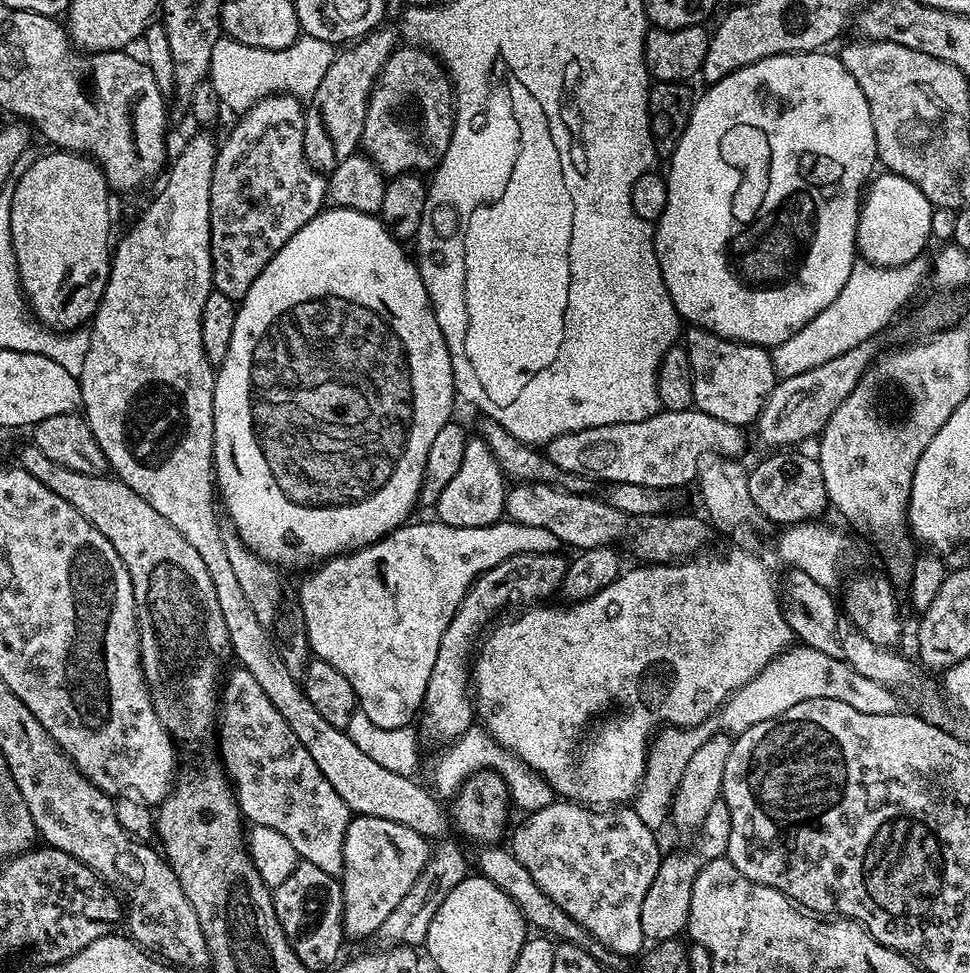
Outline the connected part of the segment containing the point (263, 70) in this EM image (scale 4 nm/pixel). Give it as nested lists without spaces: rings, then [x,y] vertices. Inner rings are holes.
[[[310,35],[300,39],[300,48],[292,44],[292,52],[285,48],[255,48],[231,38],[221,38],[213,48],[210,87],[223,107],[225,104],[235,114],[244,114],[253,102],[248,98],[254,98],[254,88],[273,88],[277,94],[291,94],[296,88],[308,88],[311,92],[318,90],[337,55],[337,49],[330,42],[316,40]]]

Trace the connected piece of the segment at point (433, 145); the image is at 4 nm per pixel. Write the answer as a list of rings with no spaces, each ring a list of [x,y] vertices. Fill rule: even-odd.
[[[397,47],[382,66],[368,95],[364,129],[360,134],[363,155],[377,172],[388,178],[415,172],[431,173],[440,165],[440,159],[448,149],[447,135],[432,135],[446,128],[443,112],[444,99],[450,96],[449,81],[444,70],[427,51],[407,47]]]

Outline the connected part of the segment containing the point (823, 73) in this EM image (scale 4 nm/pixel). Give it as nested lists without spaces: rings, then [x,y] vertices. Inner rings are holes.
[[[824,50],[791,52],[785,56],[759,60],[722,78],[717,84],[707,85],[708,93],[701,100],[699,97],[692,105],[686,134],[682,134],[682,142],[678,142],[670,157],[669,164],[672,165],[666,171],[666,210],[662,210],[660,219],[654,224],[656,257],[662,270],[662,278],[666,282],[666,290],[670,290],[670,298],[681,321],[687,322],[691,327],[712,332],[723,340],[755,344],[771,350],[777,344],[785,344],[798,329],[806,326],[819,312],[826,310],[826,306],[830,306],[834,298],[838,298],[842,286],[846,286],[850,278],[852,266],[858,260],[856,224],[860,221],[862,207],[860,187],[869,183],[868,175],[871,174],[872,167],[877,167],[878,157],[877,152],[828,152],[828,92],[832,92],[832,96],[848,96],[848,100],[852,100],[852,83],[856,80],[850,70],[846,70],[839,55],[827,56],[826,53]]]

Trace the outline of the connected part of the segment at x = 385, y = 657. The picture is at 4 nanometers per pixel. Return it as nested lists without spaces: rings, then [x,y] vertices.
[[[433,522],[433,524],[412,524],[405,523],[394,532],[389,532],[383,540],[377,540],[376,543],[368,545],[366,548],[358,548],[351,554],[341,554],[335,558],[329,559],[322,566],[320,576],[315,576],[312,584],[304,587],[304,608],[308,616],[308,628],[312,628],[309,633],[309,644],[311,655],[318,660],[324,660],[327,664],[335,664],[338,674],[343,674],[346,682],[354,686],[356,703],[359,711],[364,712],[365,716],[374,722],[375,726],[384,728],[407,728],[413,722],[412,715],[421,711],[426,686],[430,682],[430,670],[434,666],[434,658],[438,658],[438,646],[442,642],[442,634],[446,634],[446,626],[454,618],[454,614],[460,608],[468,594],[469,588],[475,583],[483,572],[488,572],[494,566],[498,566],[503,560],[510,559],[511,556],[517,556],[520,553],[539,553],[545,546],[543,544],[557,543],[554,534],[544,528],[531,528],[528,524],[519,524],[517,522],[497,522],[486,526],[485,528],[455,528],[449,524]]]

